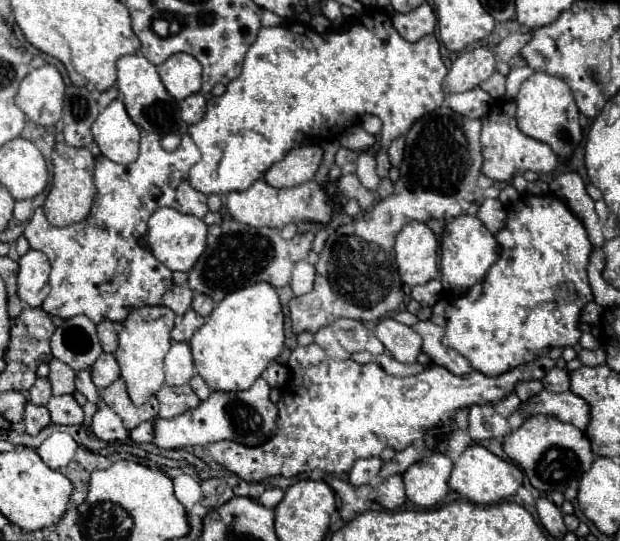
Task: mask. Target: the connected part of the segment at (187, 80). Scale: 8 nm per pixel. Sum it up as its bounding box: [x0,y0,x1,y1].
[158,53,202,99]

